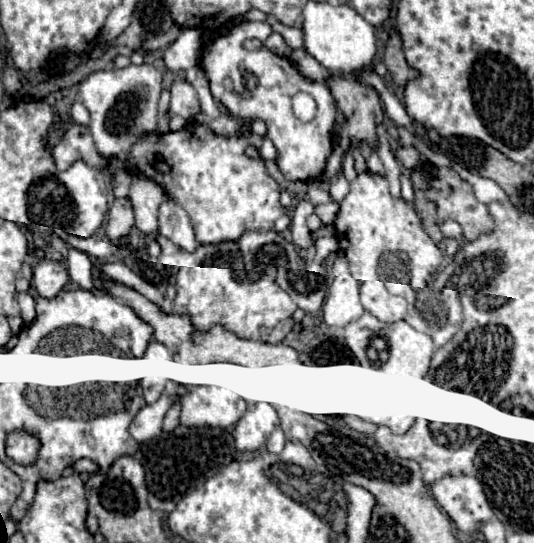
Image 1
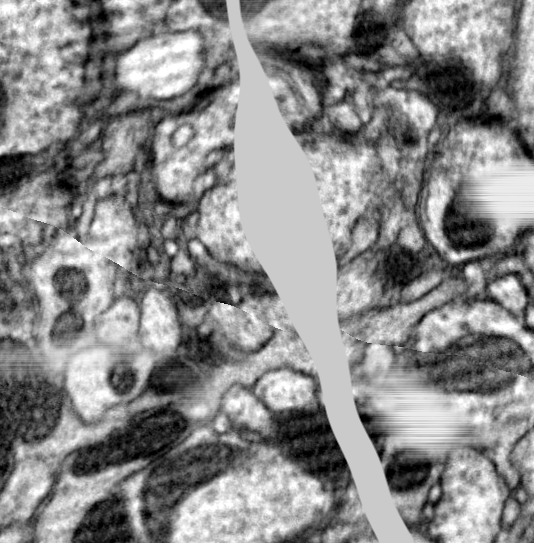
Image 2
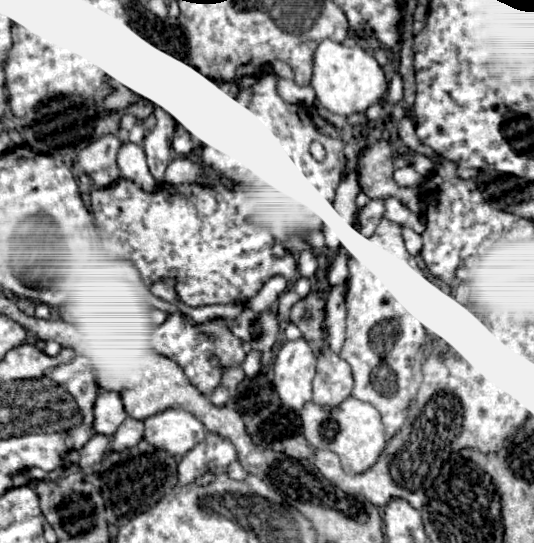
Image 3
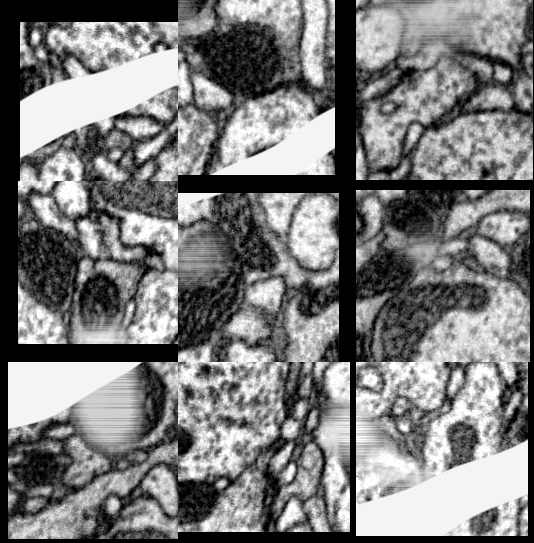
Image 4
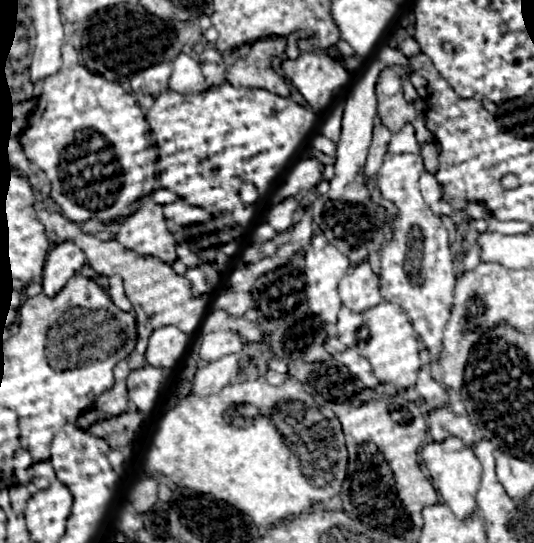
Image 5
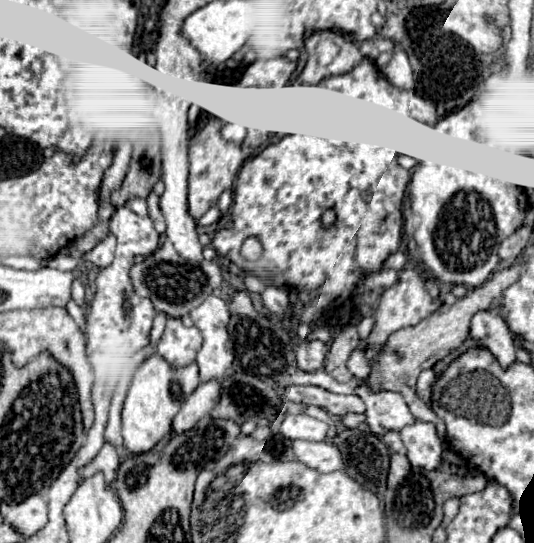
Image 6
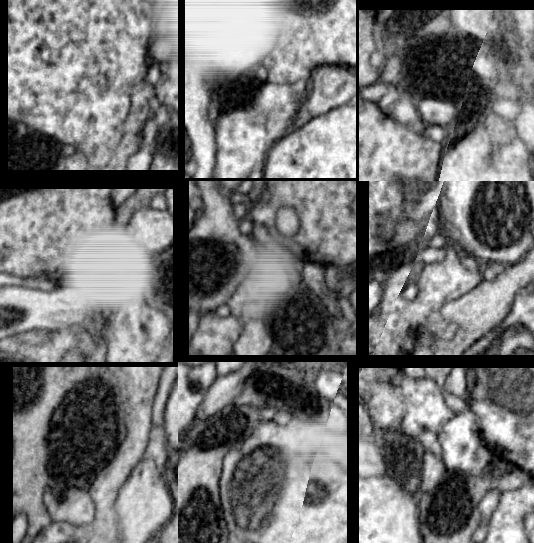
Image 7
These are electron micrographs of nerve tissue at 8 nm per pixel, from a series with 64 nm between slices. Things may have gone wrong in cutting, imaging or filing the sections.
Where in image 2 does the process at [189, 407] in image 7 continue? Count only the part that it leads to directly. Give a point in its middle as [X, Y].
[89, 373]

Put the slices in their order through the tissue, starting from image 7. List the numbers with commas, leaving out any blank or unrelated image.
7, 6, 5, 4, 3, 2, 1

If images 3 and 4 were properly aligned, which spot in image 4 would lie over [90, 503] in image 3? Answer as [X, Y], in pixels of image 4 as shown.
[87, 291]

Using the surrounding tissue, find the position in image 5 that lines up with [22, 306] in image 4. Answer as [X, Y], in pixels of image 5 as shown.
[186, 423]

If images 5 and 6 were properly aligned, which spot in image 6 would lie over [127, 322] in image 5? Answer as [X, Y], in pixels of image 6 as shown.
[427, 387]

